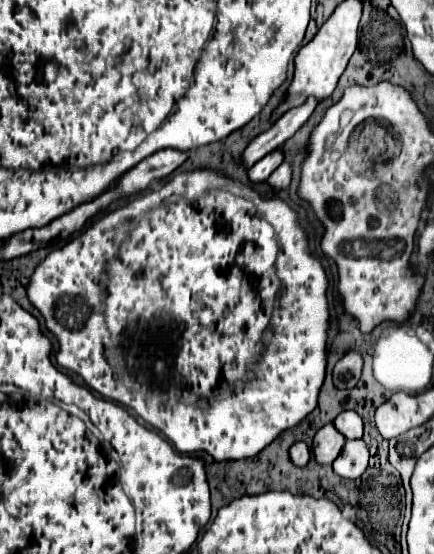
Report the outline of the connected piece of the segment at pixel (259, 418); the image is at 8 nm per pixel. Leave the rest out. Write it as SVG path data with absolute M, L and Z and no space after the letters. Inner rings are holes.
M216 170L182 172L182 174L174 176L172 180L164 184L158 191L140 194L130 200L124 208L118 208L118 210L114 210L114 212L110 212L110 214L94 220L84 232L80 232L78 236L74 236L68 244L64 244L58 250L52 250L36 266L32 278L30 278L28 286L26 286L26 294L28 294L30 304L36 310L40 310L40 314L44 318L44 326L58 340L58 352L54 356L56 356L56 362L62 368L66 368L68 372L74 372L74 374L82 376L84 382L92 390L100 392L104 398L116 400L118 404L134 410L146 424L150 424L156 430L160 430L174 444L174 448L178 452L182 452L182 454L206 452L216 462L222 462L222 460L240 460L240 458L254 458L272 440L276 440L284 430L290 430L296 424L300 424L316 408L316 404L318 404L318 392L320 392L320 388L324 384L324 376L326 376L326 344L328 344L328 328L330 328L330 310L328 310L326 292L328 292L328 276L326 276L326 270L324 270L320 258L314 258L310 254L308 236L302 230L302 226L298 224L296 212L282 198L278 198L278 196L262 198L250 186L242 184L240 180L232 180L232 178L228 178L228 176L224 176L222 172L216 172ZM178 196L184 196L184 198L196 198L196 196L200 196L200 198L196 198L196 200L176 200L176 204L164 204L166 208L156 208L156 206L160 206L165 201L172 200L172 202L175 202L175 198L178 198ZM126 232L128 232L128 240L124 240L124 244L120 244L120 248L116 252L116 242L118 242L116 238L124 238ZM182 294L186 296L184 300L190 300L190 312L186 312L186 318L182 316L182 318L176 320L176 316L172 316L172 312L178 312L180 308L174 308L172 302L176 302L176 296L182 298ZM117 344L124 344L124 362L130 366L130 372L136 374L138 380L140 380L140 384L146 388L144 394L118 392L118 384L116 384L117 376L114 370L111 370L104 355L104 351L110 351ZM250 370L254 370L254 380L250 384L244 384L244 388L240 390L242 384L238 384L238 382L245 382Z

